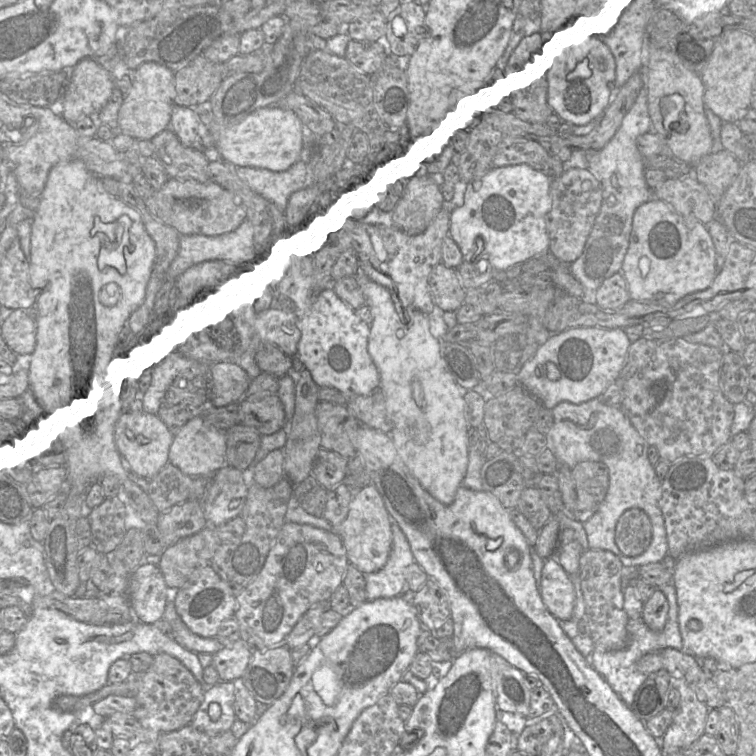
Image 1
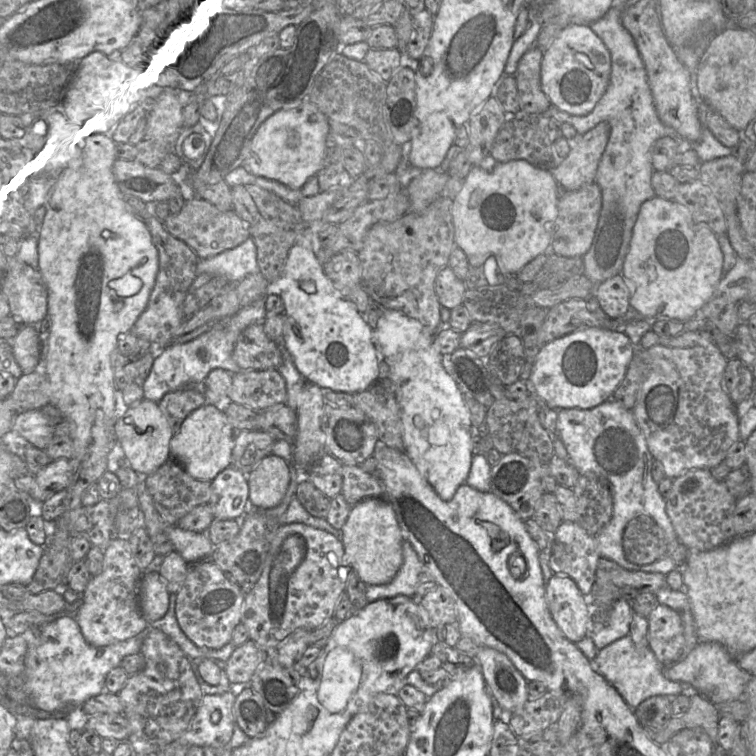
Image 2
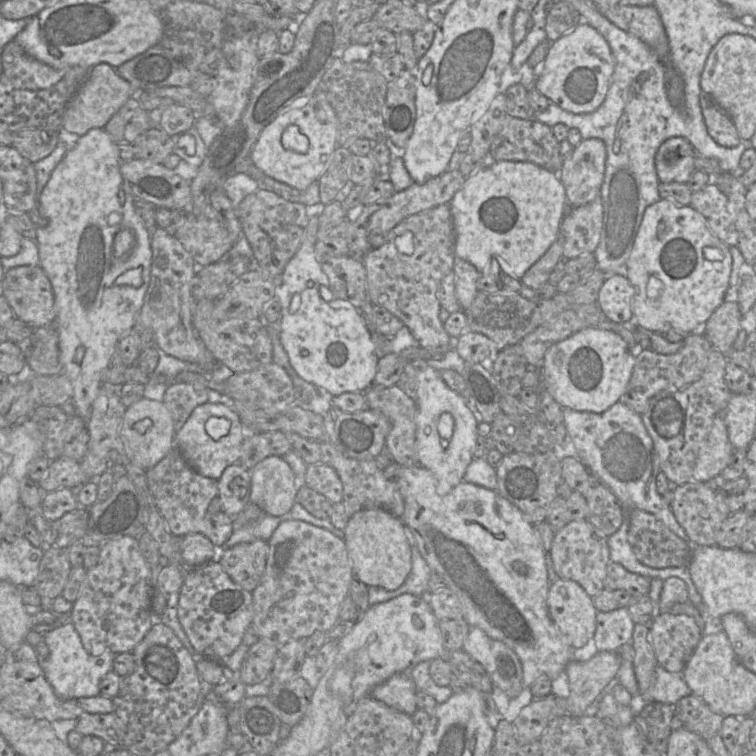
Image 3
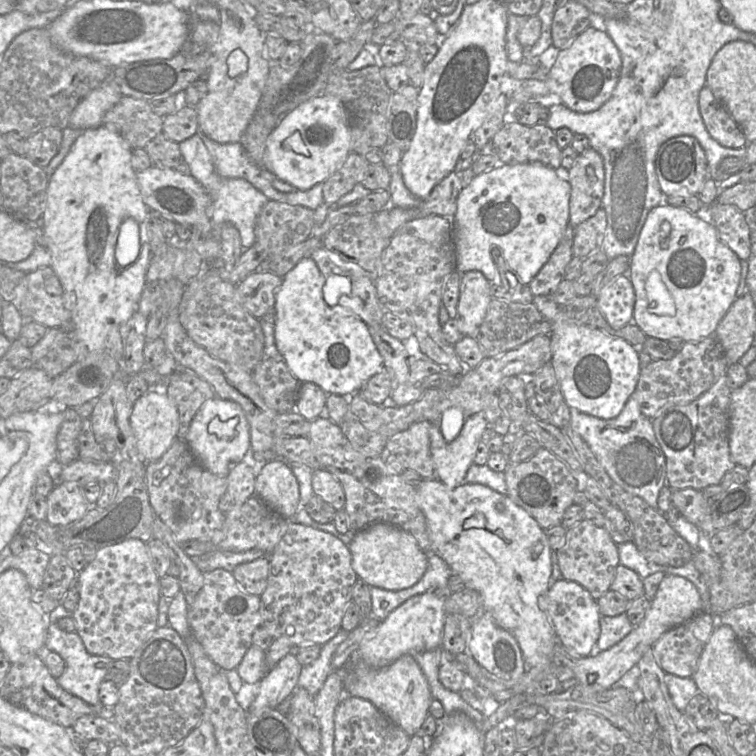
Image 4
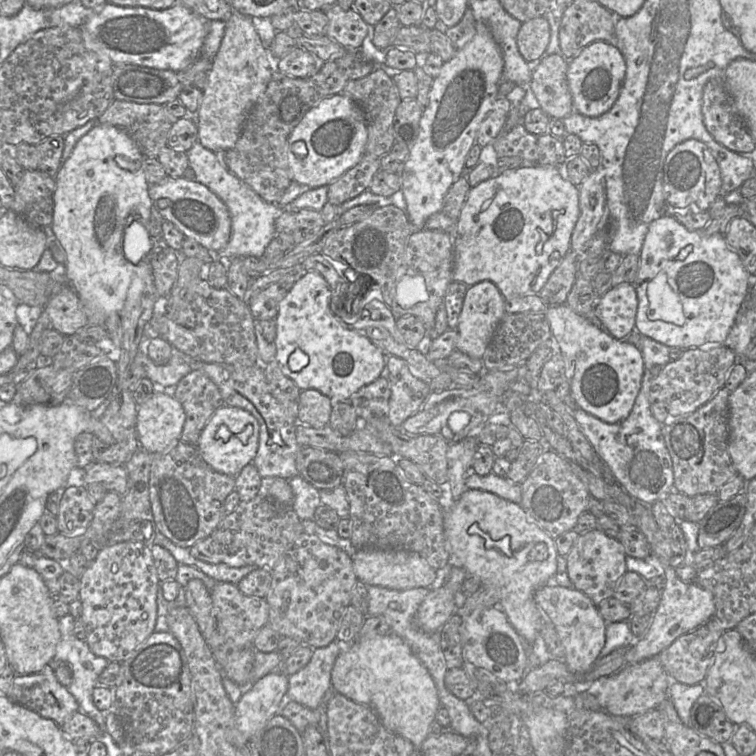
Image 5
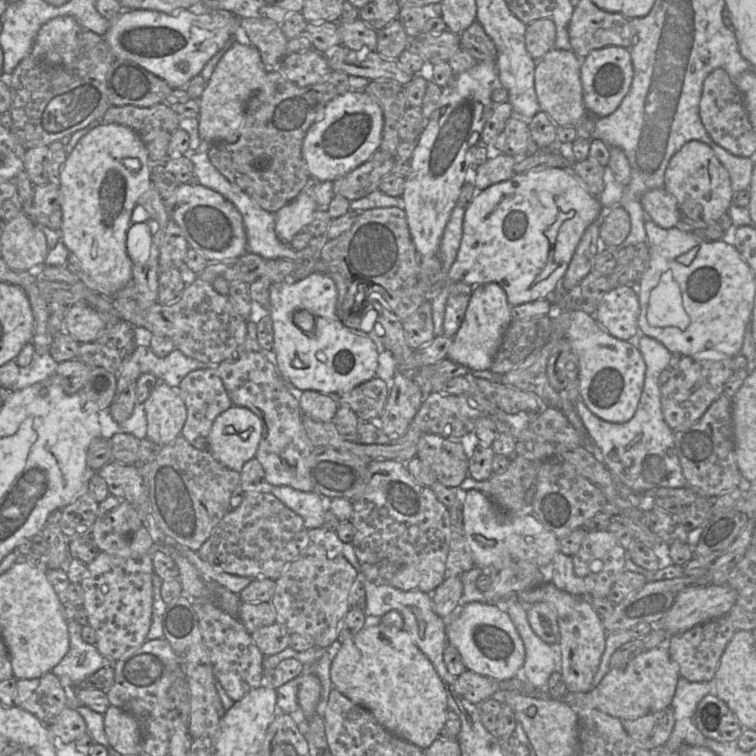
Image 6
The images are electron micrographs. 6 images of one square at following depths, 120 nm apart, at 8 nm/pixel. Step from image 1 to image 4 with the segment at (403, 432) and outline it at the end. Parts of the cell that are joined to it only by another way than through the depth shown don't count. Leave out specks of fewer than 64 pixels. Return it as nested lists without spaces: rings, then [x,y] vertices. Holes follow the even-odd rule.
[[[483,411],[464,418],[458,436],[447,442],[438,426],[431,423],[429,430],[430,453],[435,468],[435,478],[449,489],[465,482],[465,476],[481,441],[483,431],[488,428]]]

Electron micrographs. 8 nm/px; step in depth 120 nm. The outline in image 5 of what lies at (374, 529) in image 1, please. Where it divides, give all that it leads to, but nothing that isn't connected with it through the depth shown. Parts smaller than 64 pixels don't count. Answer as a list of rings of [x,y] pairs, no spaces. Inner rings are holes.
[[[359,549],[351,557],[357,579],[366,586],[406,590],[428,588],[436,578],[435,570],[418,553],[405,550]]]

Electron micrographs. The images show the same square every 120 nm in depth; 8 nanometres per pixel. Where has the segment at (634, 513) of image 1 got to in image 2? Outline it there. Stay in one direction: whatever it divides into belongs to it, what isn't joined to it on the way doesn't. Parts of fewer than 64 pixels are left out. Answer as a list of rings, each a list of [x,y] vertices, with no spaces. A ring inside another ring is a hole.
[[[639,513],[626,525],[622,536],[625,558],[635,564],[651,564],[667,553],[661,527],[649,515]]]

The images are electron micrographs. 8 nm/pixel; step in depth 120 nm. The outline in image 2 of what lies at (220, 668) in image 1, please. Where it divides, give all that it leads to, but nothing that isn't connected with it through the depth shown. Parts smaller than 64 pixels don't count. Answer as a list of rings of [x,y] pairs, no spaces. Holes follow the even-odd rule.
[[[250,638],[242,645],[236,647],[233,653],[231,654],[230,658],[225,663],[225,672],[229,682],[231,684],[250,682],[254,673],[265,661],[267,652],[273,651],[264,650]]]

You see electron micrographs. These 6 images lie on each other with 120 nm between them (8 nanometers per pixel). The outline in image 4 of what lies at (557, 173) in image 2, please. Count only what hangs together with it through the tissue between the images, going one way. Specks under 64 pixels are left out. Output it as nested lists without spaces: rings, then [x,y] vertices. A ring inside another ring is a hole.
[[[589,147],[577,156],[567,172],[571,185],[569,224],[575,228],[602,207],[605,180],[603,159]]]

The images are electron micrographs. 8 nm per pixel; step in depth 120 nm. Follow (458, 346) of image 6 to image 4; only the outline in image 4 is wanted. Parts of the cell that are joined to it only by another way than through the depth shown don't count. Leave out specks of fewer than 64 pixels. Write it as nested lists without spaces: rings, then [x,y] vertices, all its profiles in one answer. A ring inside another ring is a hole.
[[[476,270],[461,274],[457,306],[458,327],[463,336],[476,339],[488,306],[492,300],[490,285],[485,276]]]

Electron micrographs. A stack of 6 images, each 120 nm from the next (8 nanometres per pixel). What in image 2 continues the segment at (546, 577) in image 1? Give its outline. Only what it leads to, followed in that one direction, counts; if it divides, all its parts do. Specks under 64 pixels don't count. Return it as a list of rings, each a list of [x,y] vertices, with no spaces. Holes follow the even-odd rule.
[[[554,573],[546,582],[545,590],[549,611],[564,636],[576,644],[589,635],[589,600],[575,581],[567,575]]]

